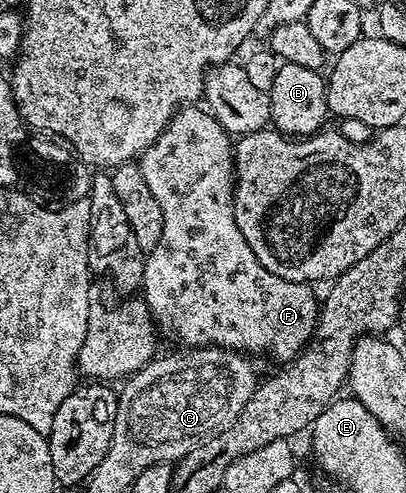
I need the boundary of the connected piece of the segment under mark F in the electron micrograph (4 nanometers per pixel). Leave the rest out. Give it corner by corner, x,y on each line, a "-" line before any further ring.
184,107
171,118
167,124
167,129
161,131
161,135
156,141
143,152
143,156
138,158
137,164
141,167
141,175
145,175
145,183
149,183
149,191
161,203
161,215
165,215
165,227
161,231
161,243
153,247
151,253
146,254
143,262
143,284
141,286
141,296
147,303
151,311
152,318
157,326
158,332
167,337
172,337
175,341
183,341
187,347
214,347
216,349
233,349
242,351
244,354
251,353
272,353
279,360
279,363
290,363
311,344
315,335
315,325
319,321
319,310
321,308
320,298
315,298
315,293
310,284
302,281
290,281
281,279
273,275
273,271
265,271
253,255
253,247
241,235
241,231
235,222
233,215
233,190
235,188
235,154
233,152
233,137
227,130
221,127
221,123
216,117
211,116
206,108

